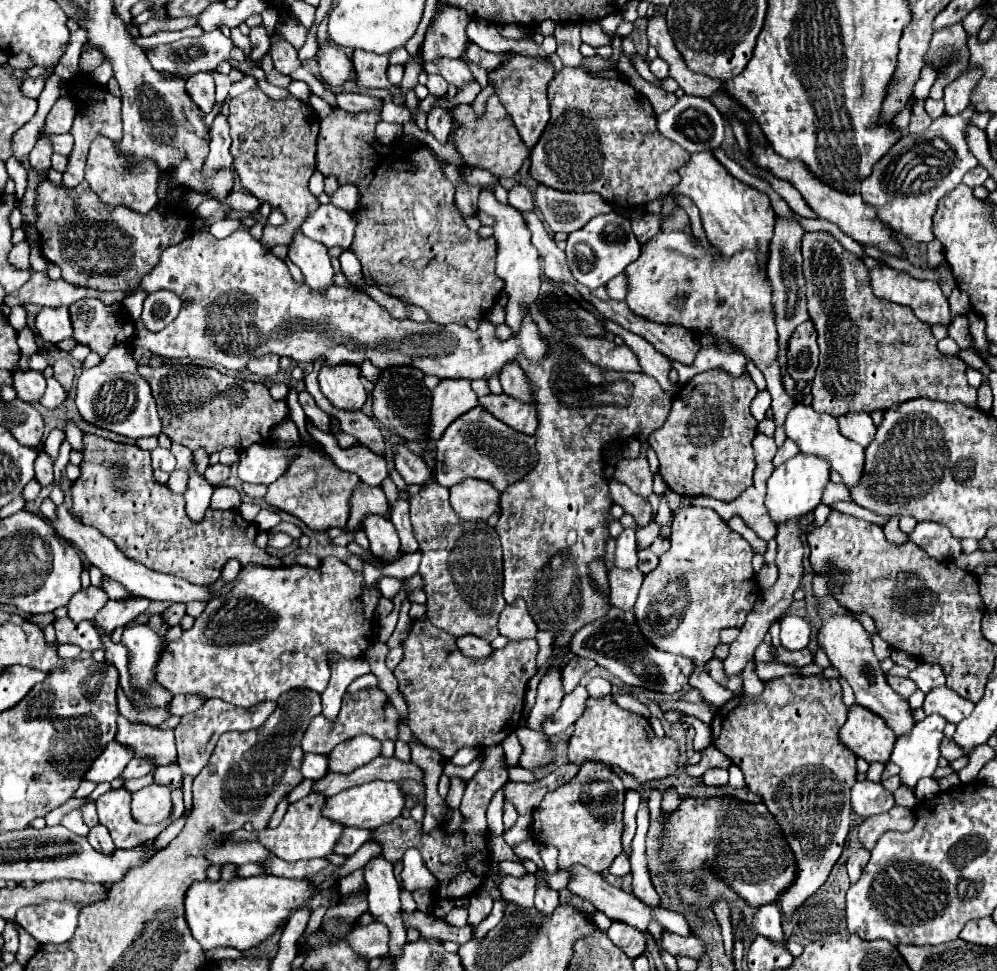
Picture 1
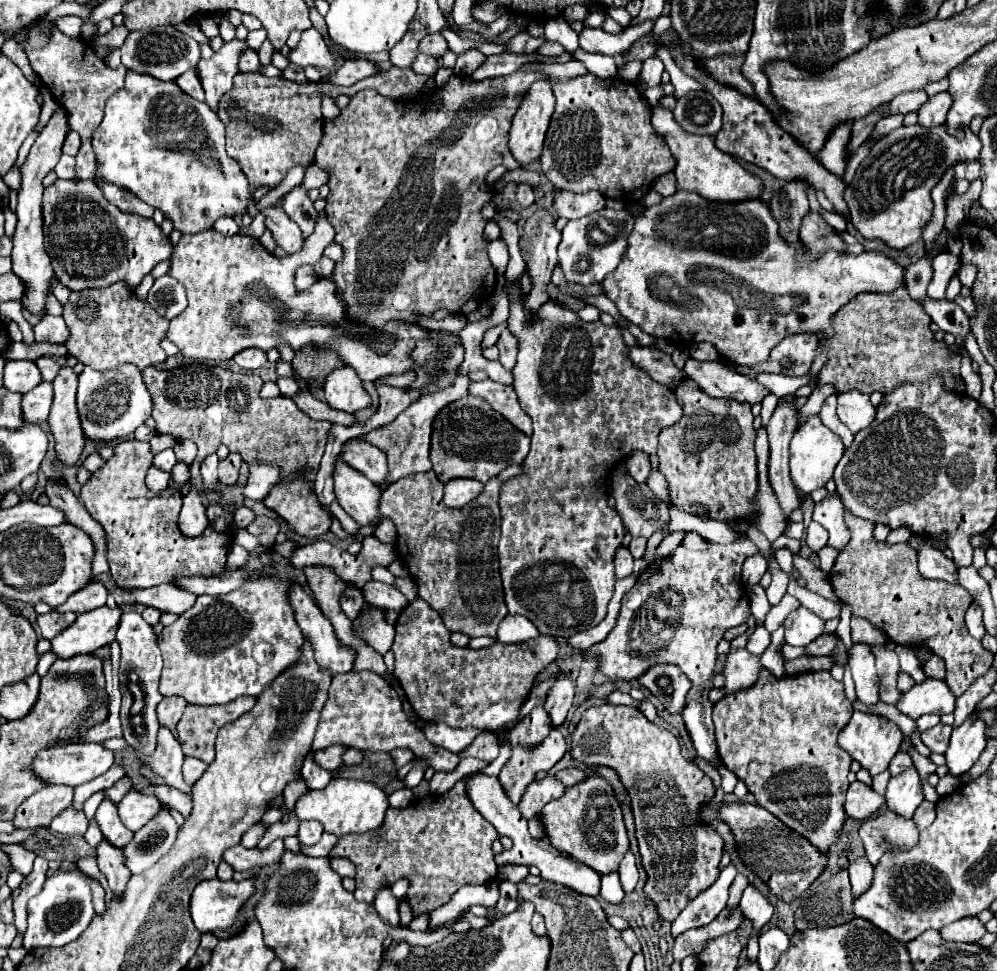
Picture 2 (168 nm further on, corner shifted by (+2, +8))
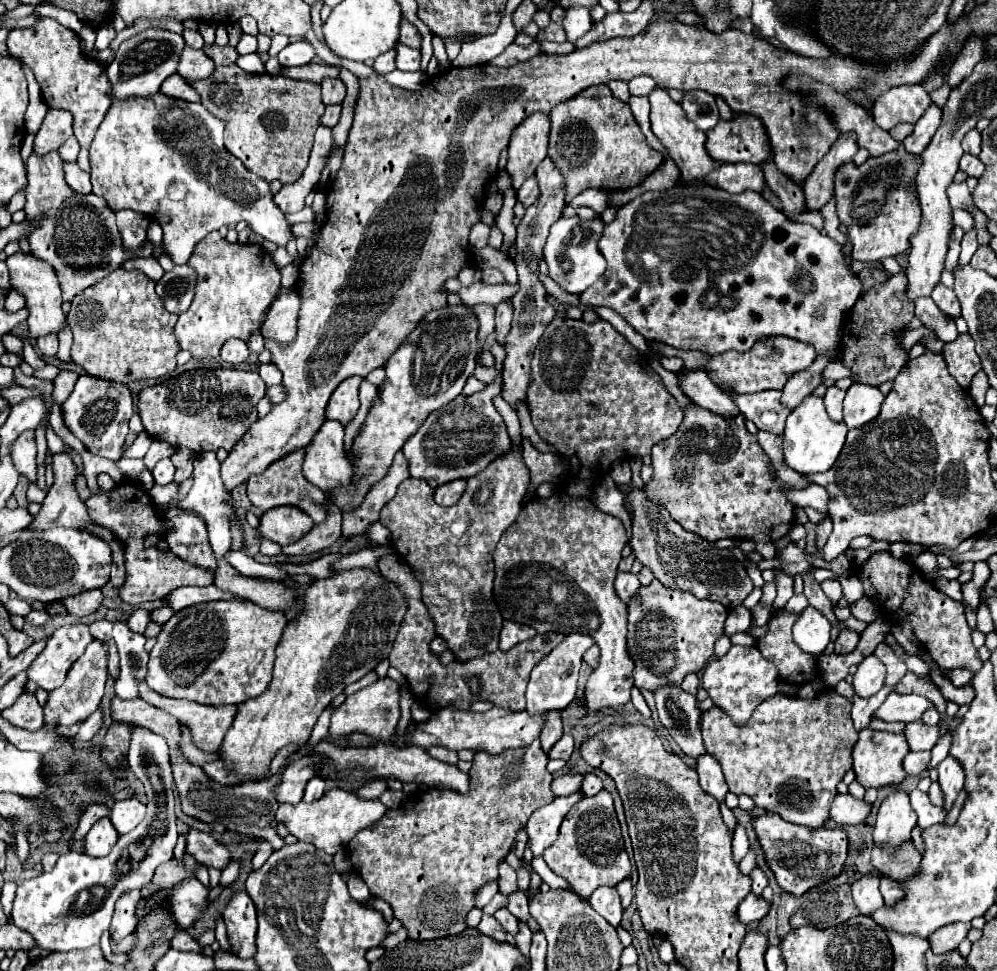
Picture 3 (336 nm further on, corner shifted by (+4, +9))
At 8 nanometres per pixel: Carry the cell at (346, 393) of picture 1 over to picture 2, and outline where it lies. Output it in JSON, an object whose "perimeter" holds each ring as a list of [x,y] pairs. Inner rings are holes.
{"perimeter":[[[343,366],[329,372],[323,390],[327,404],[335,410],[355,414],[357,410],[365,410],[371,406],[371,396],[363,388],[363,382],[353,368]]]}

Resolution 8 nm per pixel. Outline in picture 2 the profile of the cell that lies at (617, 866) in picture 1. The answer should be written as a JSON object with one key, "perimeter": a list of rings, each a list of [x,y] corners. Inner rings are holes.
{"perimeter":[[[611,872],[611,874],[605,874],[601,878],[601,892],[599,896],[609,902],[609,904],[619,904],[625,896],[623,888],[621,888],[621,882],[619,882],[619,874],[617,872]]]}

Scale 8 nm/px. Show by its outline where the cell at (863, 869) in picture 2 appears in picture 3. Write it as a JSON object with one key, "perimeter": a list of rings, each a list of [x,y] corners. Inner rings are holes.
{"perimeter":[[[865,875],[863,879],[851,885],[851,891],[861,915],[871,917],[873,911],[883,907],[883,897],[879,891],[879,875]]]}

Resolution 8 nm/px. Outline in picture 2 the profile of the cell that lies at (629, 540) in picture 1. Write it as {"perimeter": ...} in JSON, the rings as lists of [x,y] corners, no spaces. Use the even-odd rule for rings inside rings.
{"perimeter":[[[619,546],[617,554],[615,554],[615,576],[617,578],[625,578],[633,572],[633,556],[629,552],[629,548]]]}

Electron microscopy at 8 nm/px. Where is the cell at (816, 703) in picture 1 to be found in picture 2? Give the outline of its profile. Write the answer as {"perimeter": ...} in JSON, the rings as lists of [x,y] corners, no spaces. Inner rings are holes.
{"perimeter":[[[763,668],[751,688],[731,692],[713,706],[715,738],[721,762],[747,784],[757,804],[765,806],[785,826],[805,836],[819,852],[829,852],[839,842],[841,828],[847,820],[843,804],[853,758],[839,748],[837,732],[849,722],[851,714],[853,708],[843,692],[843,682],[833,680],[827,670],[793,676],[785,674],[783,678],[777,678]]]}

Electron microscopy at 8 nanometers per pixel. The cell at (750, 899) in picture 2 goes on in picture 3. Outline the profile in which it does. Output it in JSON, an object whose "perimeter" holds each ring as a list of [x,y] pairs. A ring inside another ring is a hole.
{"perimeter":[[[755,867],[755,869],[751,871],[751,879],[753,879],[753,893],[755,893],[755,895],[761,895],[763,889],[767,887],[767,877],[765,877],[765,873],[763,873],[759,867]]]}

